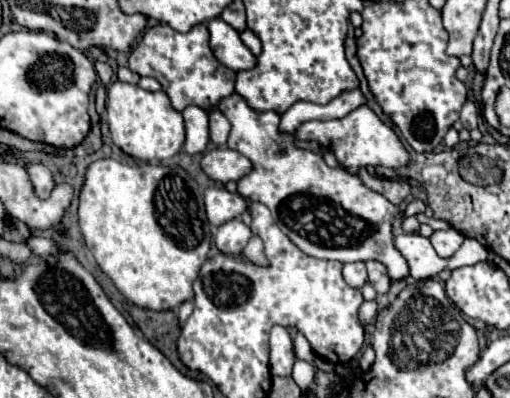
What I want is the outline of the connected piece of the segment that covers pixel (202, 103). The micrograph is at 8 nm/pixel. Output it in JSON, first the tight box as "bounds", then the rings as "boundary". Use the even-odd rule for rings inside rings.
{"bounds":[129,24,235,112],"boundary":[[[167,24],[151,26],[139,44],[129,52],[129,68],[139,76],[153,76],[159,80],[173,108],[179,112],[187,106],[207,110],[235,92],[235,72],[219,64],[213,56],[209,48],[209,30],[205,24],[197,24],[185,34]]]}

